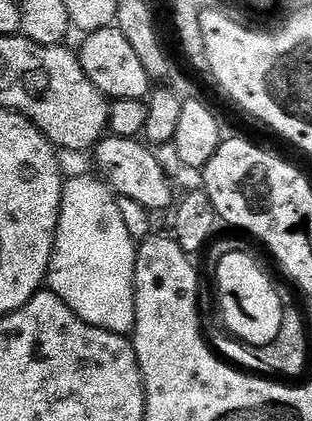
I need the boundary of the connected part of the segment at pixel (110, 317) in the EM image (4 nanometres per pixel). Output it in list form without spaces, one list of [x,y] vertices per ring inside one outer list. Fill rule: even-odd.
[[[92,175],[68,178],[63,184],[55,251],[45,283],[81,321],[109,333],[130,336],[135,329],[137,243],[125,229],[115,192],[102,178]]]

